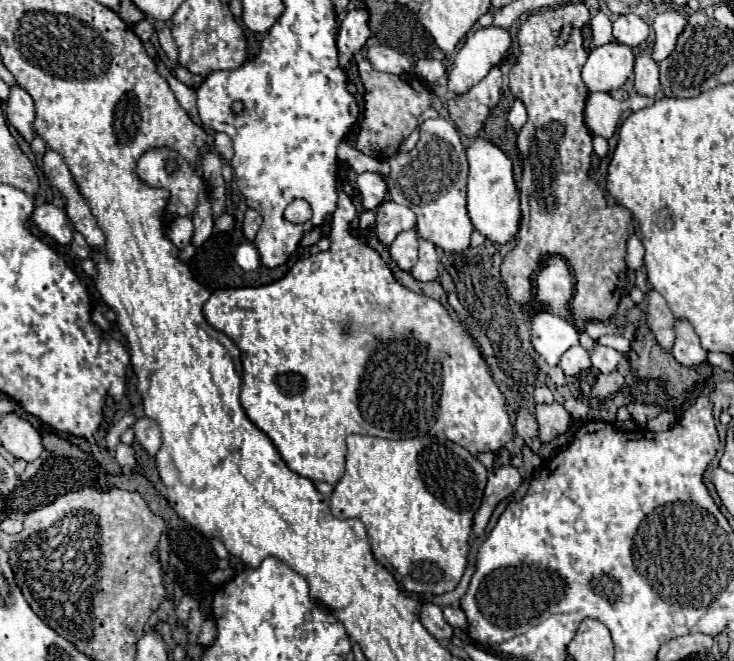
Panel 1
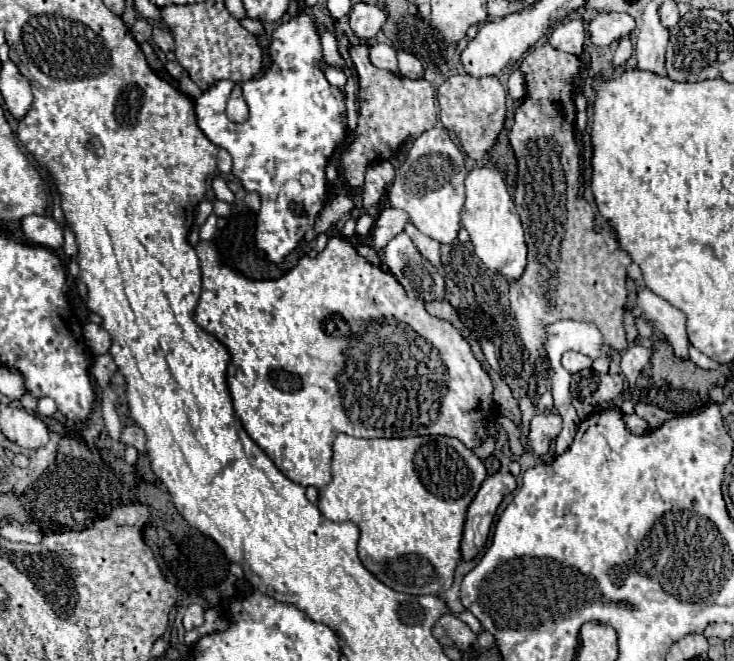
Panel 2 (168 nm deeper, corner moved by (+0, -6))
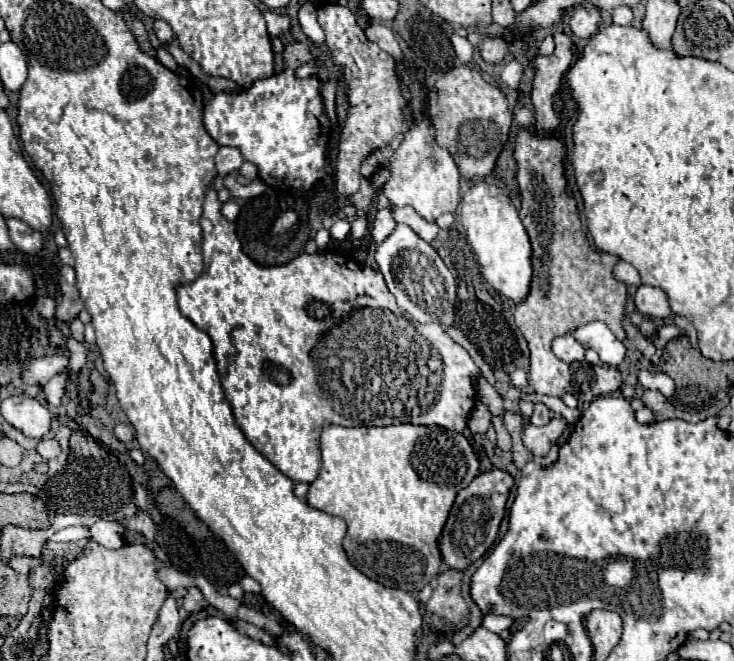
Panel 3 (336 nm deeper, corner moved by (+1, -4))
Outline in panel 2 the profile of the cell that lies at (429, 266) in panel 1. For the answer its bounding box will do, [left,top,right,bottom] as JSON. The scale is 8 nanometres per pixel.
[404,224,440,266]

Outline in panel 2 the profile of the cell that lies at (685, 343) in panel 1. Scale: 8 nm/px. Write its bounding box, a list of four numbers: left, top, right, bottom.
[636,288,690,360]

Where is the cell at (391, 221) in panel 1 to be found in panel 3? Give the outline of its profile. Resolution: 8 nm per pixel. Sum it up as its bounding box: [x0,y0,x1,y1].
[371,208,395,244]

